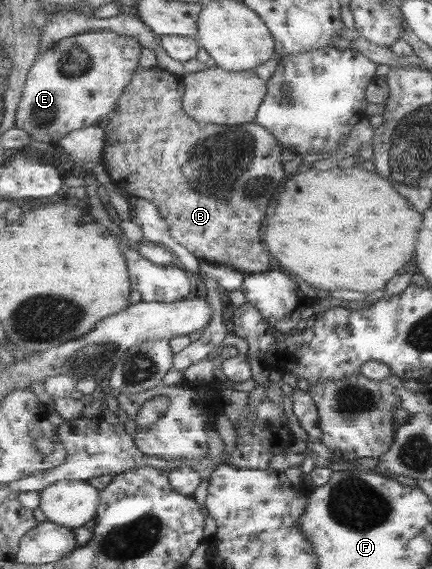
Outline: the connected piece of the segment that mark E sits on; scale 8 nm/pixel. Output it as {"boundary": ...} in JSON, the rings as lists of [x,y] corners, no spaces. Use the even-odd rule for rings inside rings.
{"boundary":[[[107,29],[90,30],[56,42],[52,48],[39,53],[30,70],[18,111],[17,126],[28,132],[34,140],[55,144],[75,130],[95,126],[103,117],[113,112],[124,90],[131,84],[139,66],[143,45],[134,37]]]}

